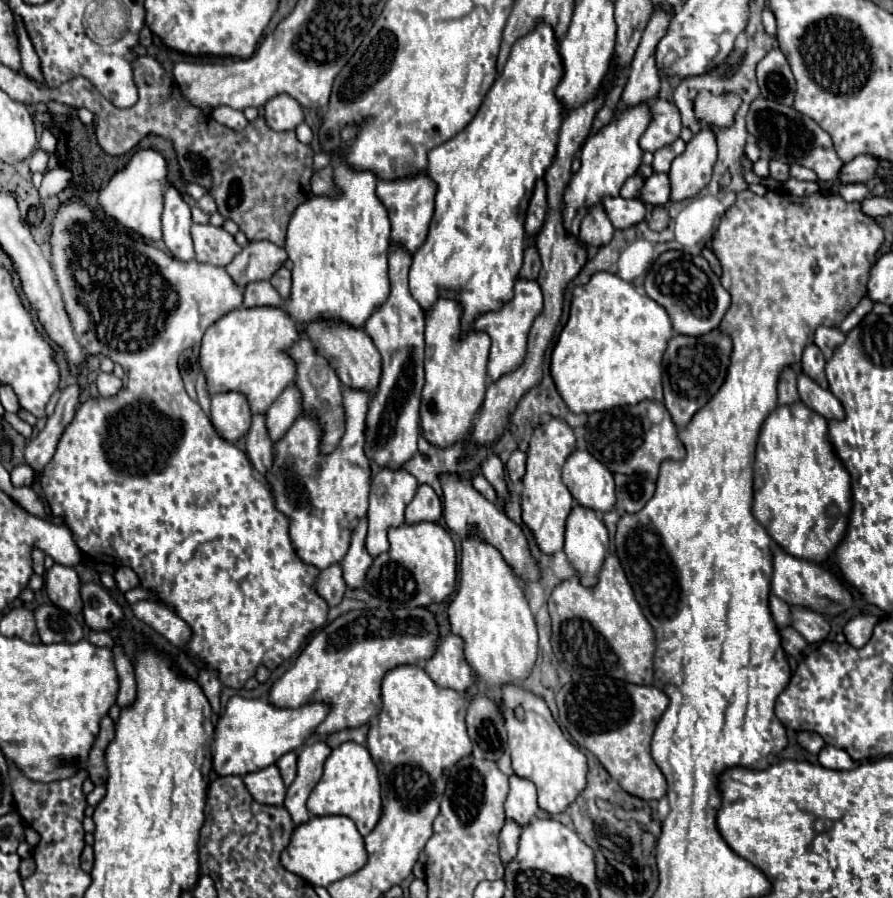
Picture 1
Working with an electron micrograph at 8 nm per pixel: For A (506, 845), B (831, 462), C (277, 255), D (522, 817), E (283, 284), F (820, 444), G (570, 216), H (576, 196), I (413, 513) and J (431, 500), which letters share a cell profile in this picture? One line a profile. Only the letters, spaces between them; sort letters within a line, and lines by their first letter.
A
B F
C
D
E
G H
I J

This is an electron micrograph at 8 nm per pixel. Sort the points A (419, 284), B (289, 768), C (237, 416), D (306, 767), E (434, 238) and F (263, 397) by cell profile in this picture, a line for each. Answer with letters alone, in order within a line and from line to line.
A E
B
C
D
F

